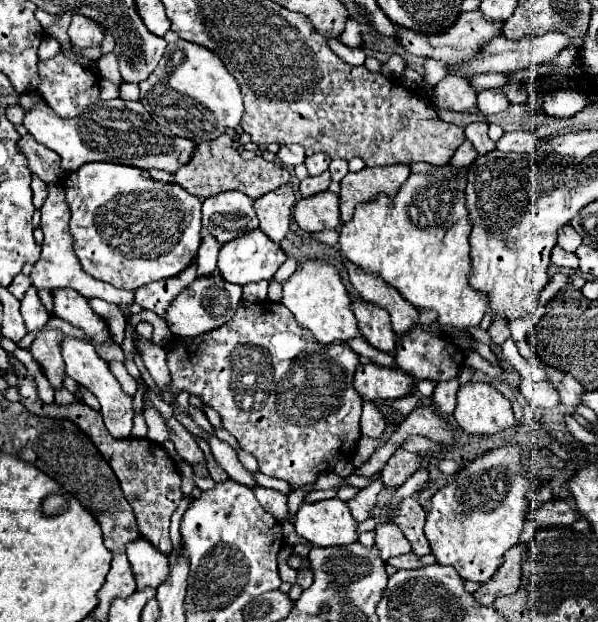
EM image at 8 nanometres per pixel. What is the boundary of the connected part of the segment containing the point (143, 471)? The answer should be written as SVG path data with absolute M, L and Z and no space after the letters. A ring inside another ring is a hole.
M11 354L11 370L17 376L17 384L21 384L21 386L17 386L19 388L19 402L31 414L49 416L49 418L69 418L93 440L93 444L97 444L99 452L103 454L103 458L113 468L127 502L133 508L141 536L147 538L163 554L169 554L173 550L173 544L169 538L169 520L171 520L171 514L175 512L175 508L179 506L183 492L181 492L181 478L179 478L177 466L171 460L171 456L163 450L163 446L157 442L151 442L151 440L137 440L137 438L117 440L117 438L109 436L109 432L101 420L101 414L91 410L83 402L71 402L67 408L57 406L57 404L43 404L43 400L35 392L37 390L35 378L27 372L23 362L19 362L13 354Z

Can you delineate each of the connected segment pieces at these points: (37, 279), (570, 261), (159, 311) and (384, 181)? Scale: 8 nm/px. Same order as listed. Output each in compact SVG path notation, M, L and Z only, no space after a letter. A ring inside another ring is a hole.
M49 184L49 196L41 208L41 230L45 234L45 242L43 242L39 262L33 266L33 274L31 274L33 286L39 290L73 288L81 296L87 296L87 298L95 296L95 298L101 298L101 300L107 300L113 304L133 304L135 302L133 292L113 288L111 284L95 280L93 276L89 276L81 270L79 260L73 256L73 242L69 236L69 216L71 216L71 212L69 212L69 206L65 202L65 190L59 184Z
M559 246L553 248L553 254L551 254L551 262L559 268L569 268L569 270L577 270L577 256L575 254L569 254L565 250L561 250Z
M191 264L177 280L163 280L163 282L153 282L147 284L145 288L135 290L137 294L137 304L141 304L145 310L155 312L159 318L165 318L165 312L173 298L187 288L197 278L197 264Z
M405 164L363 168L361 172L347 174L345 180L341 180L341 192L339 192L341 222L349 222L353 218L353 208L359 202L371 200L379 192L395 194L397 188L409 178L409 174L411 170Z

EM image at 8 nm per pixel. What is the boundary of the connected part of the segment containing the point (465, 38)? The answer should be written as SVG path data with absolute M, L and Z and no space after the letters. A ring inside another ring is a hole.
M473 10L473 12L463 12L457 18L457 24L453 28L449 28L449 32L441 32L441 36L421 36L417 32L409 32L407 28L397 28L397 32L399 32L399 38L397 38L399 44L409 54L423 56L423 58L433 58L433 60L439 60L439 62L451 66L451 64L461 64L461 62L473 60L491 38L503 34L503 26L501 26L501 22L497 24L497 22L487 20L481 14L481 10Z

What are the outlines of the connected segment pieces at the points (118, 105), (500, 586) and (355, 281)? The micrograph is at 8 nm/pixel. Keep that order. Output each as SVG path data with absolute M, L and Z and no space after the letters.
M21 94L19 104L27 110L31 108L23 120L25 128L39 140L39 144L45 144L61 156L61 174L71 174L87 162L113 162L141 170L159 168L173 174L181 164L189 162L195 148L191 140L173 136L165 128L157 126L139 102L121 98L95 102L85 108L81 116L69 120L57 116L45 102L35 102L35 96L31 94Z
M517 544L505 552L505 562L497 568L497 572L491 576L489 582L481 584L481 588L473 594L479 604L491 606L495 598L513 594L517 592L521 584L521 574L523 574L523 562L529 558L529 544Z
M343 262L345 274L363 300L375 302L391 314L391 328L395 334L405 334L417 322L417 310L381 276L363 272L353 262Z

